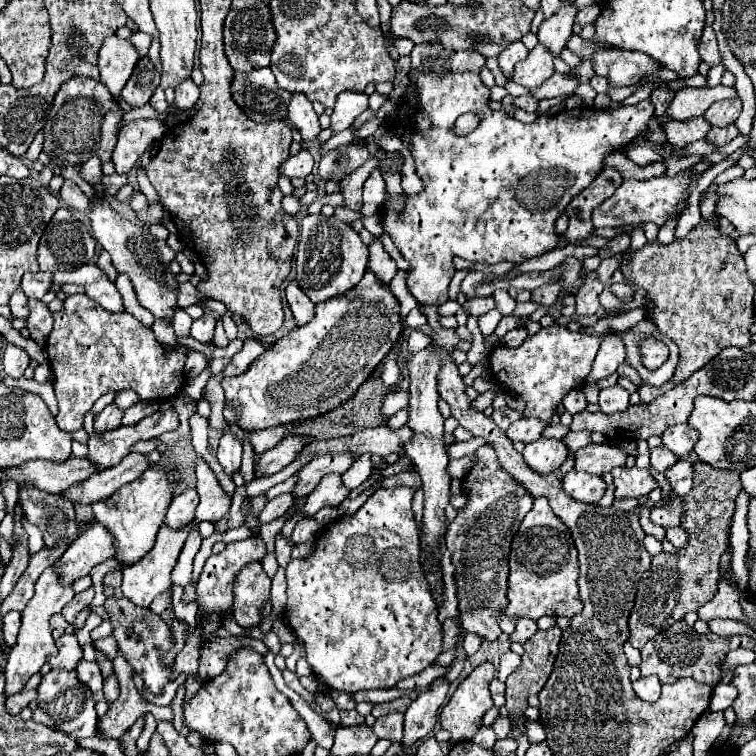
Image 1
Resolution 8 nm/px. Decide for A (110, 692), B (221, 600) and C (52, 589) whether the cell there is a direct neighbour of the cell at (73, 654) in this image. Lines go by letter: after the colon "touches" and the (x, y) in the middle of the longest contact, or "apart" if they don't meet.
A: apart
B: apart
C: touches (55, 653)

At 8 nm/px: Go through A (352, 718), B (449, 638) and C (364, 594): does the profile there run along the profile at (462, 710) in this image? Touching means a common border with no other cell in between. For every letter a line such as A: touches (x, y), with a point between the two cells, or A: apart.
A: apart
B: apart
C: apart

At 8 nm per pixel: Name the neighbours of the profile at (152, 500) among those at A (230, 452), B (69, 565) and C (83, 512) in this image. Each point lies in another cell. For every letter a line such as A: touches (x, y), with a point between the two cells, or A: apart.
A: apart
B: touches (110, 535)
C: touches (93, 514)

